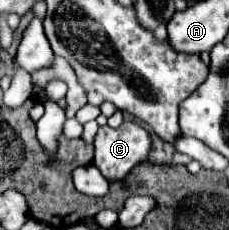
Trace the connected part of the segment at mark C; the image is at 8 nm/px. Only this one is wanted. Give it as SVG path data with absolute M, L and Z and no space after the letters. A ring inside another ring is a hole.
M124 120L120 128L102 126L94 140L94 164L109 181L120 181L130 170L148 160L152 150L150 132L132 122Z

